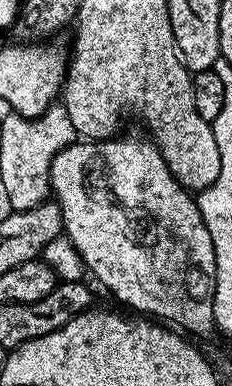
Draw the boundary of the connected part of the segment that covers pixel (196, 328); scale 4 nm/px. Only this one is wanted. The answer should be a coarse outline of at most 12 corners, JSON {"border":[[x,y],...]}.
{"border":[[147,137],[77,140],[51,193],[129,311],[213,333],[216,257]]}

